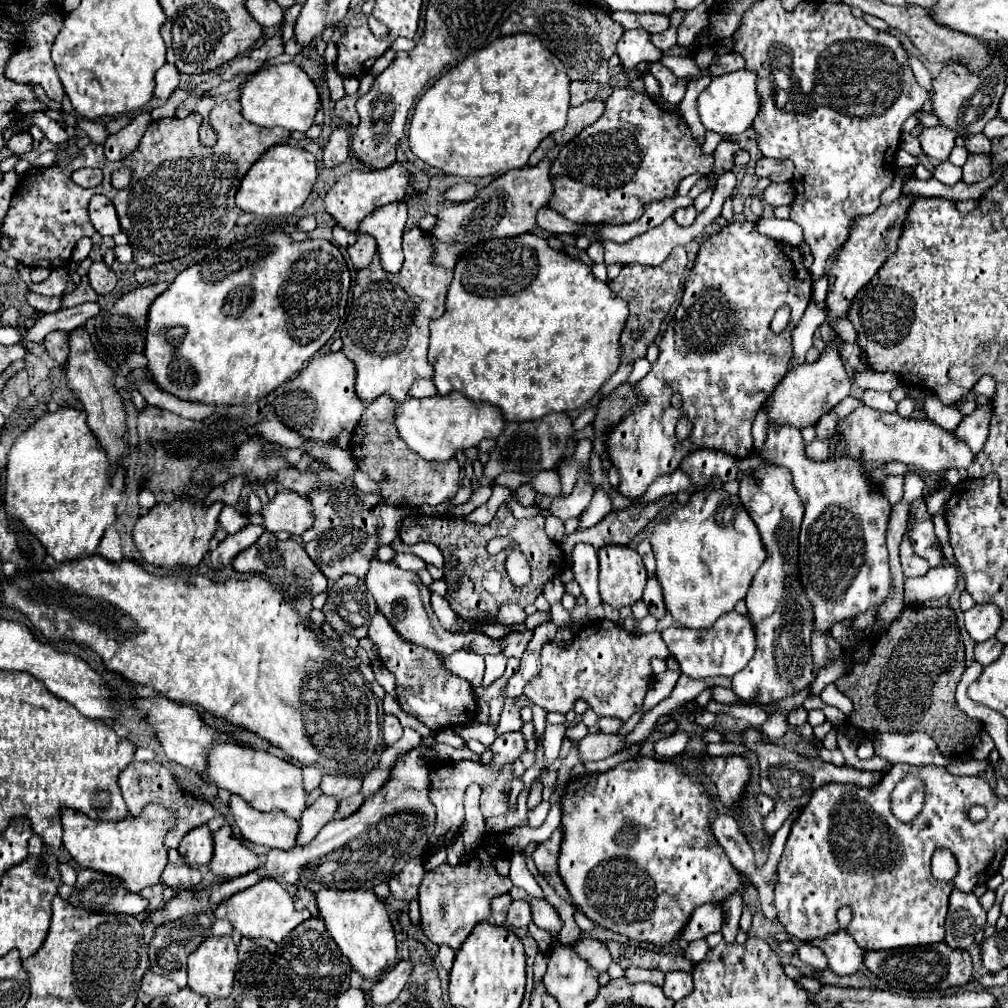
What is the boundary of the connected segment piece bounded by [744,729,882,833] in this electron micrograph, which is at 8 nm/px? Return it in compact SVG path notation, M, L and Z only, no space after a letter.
M748 729L744 733L744 745L752 751L758 753L760 759L760 777L762 777L762 793L770 795L776 801L776 807L770 815L766 815L764 825L768 829L768 833L776 833L780 829L780 825L786 821L786 817L794 811L794 807L804 807L812 793L826 785L826 783L852 783L858 787L872 787L874 783L880 781L882 773L868 773L868 771L856 771L850 767L836 767L832 763L826 763L822 759L806 759L790 749L778 747L774 743L764 743L760 731L756 729Z

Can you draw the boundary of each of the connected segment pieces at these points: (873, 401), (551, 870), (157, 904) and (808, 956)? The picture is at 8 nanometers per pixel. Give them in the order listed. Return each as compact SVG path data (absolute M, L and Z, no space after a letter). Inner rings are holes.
M872 389L864 391L860 403L874 411L884 411L884 413L896 411L896 403L890 399L890 393L882 393L882 391L872 391Z
M556 829L548 841L540 843L538 849L532 853L532 861L538 869L538 873L548 881L548 885L562 897L562 899L570 899L560 875L558 875L558 851L560 851L560 843L562 843L562 831Z
M158 883L156 887L146 887L144 891L140 891L140 895L142 895L144 899L148 899L148 901L150 901L148 909L142 913L142 917L144 917L144 919L148 919L148 915L150 915L150 913L154 913L154 911L158 911L158 909L162 909L162 907L164 907L164 903L166 903L166 901L170 901L170 899L172 899L172 895L176 895L176 891L172 891L170 887L164 887L162 883Z
M803 943L798 949L799 958L816 970L828 968L828 961L821 949L812 947L809 943Z

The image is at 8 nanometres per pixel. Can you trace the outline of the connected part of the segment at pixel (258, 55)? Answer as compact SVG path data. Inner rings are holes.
M278 29L278 33L272 37L272 39L268 39L262 47L258 47L258 49L252 49L248 55L252 57L252 59L272 59L272 57L278 57L278 55L282 55L284 53L284 41L282 41L282 29Z

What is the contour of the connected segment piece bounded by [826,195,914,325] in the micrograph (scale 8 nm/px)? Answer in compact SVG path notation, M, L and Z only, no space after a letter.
M900 195L894 203L880 205L874 213L858 215L854 219L848 239L844 241L834 263L826 271L826 277L830 283L828 297L826 297L830 325L840 317L848 317L848 311L850 311L850 305L852 305L852 299L856 297L856 293L878 273L878 269L886 263L886 259L896 253L896 247L898 247L898 241L902 235L902 227L904 227L904 221L908 217L908 209L912 203L914 203L914 197Z

